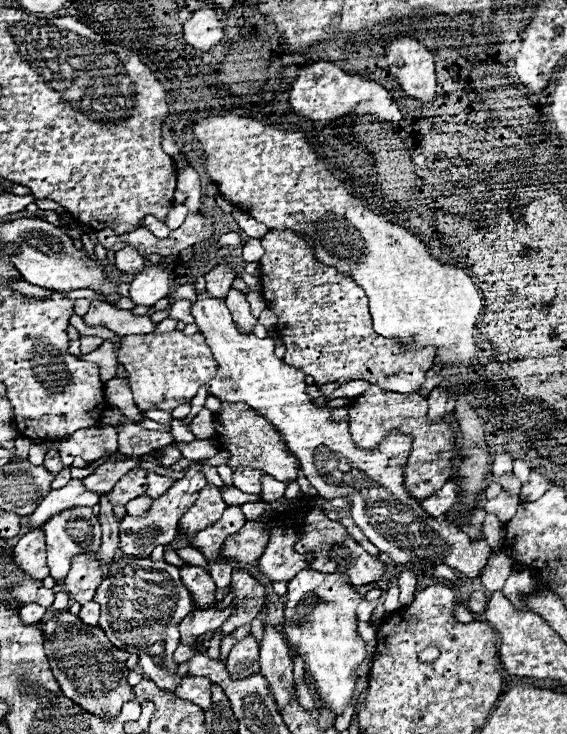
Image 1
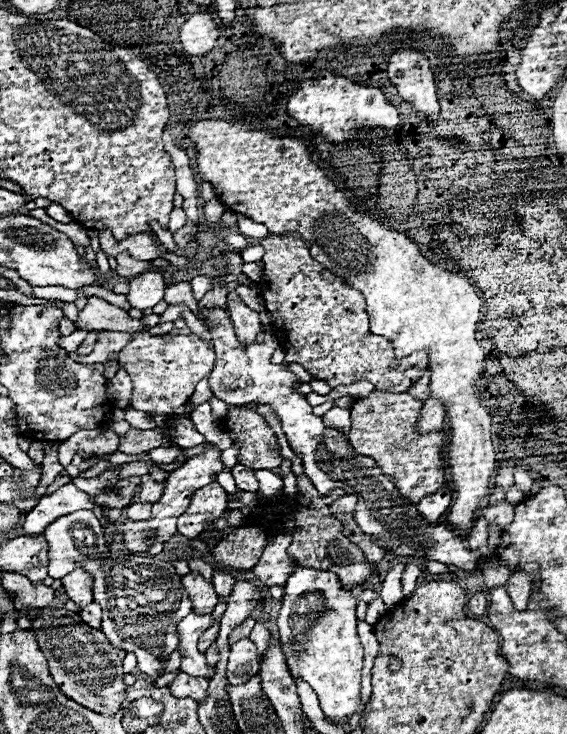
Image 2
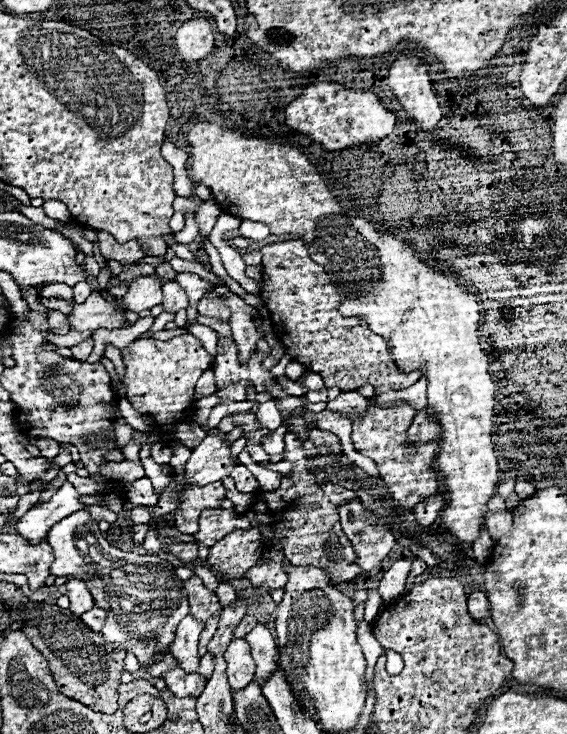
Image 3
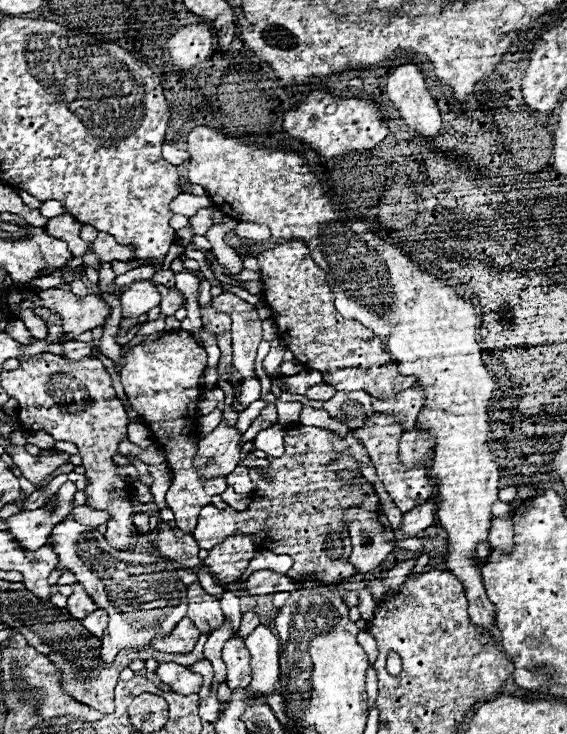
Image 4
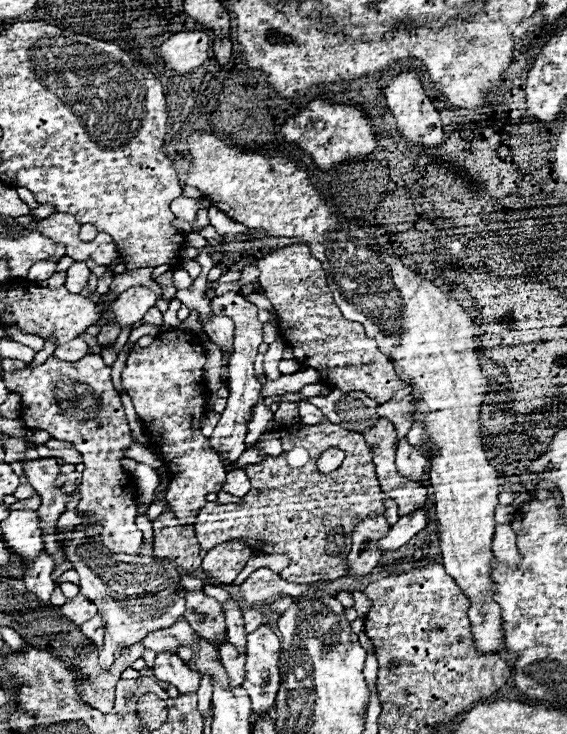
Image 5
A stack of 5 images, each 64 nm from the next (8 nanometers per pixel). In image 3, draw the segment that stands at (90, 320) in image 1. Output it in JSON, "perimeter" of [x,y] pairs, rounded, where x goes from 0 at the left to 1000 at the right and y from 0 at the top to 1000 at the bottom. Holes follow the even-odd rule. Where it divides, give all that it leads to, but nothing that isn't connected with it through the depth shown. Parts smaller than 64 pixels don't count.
{"perimeter":[[[162,398],[148,414],[134,414],[131,409],[127,414],[131,414],[131,425],[120,431],[127,450],[138,450],[138,452],[162,450],[166,452],[173,447],[205,450],[205,447],[233,444],[229,439],[222,439],[219,425],[208,422],[190,409],[183,409],[176,398]]]}

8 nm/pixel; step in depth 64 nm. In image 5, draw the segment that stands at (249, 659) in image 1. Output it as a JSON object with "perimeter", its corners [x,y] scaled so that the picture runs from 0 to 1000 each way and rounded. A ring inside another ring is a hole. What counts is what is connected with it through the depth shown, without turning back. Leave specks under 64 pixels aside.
{"perimeter":[[[395,875],[388,880],[388,899],[402,916],[406,924],[406,935],[427,935],[430,924],[434,924],[434,891],[420,888],[413,877]]]}

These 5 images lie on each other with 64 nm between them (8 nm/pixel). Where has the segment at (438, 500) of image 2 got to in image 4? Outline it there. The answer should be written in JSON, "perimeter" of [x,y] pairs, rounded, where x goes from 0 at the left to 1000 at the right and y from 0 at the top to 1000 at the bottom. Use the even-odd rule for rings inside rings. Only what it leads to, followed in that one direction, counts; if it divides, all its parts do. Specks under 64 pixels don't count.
{"perimeter":[[[765,684],[737,687],[737,692],[727,692],[723,698],[713,700],[705,725],[713,725],[716,730],[734,730],[737,725],[744,725],[744,722],[751,722],[755,717],[762,717],[762,711],[765,711],[765,698],[769,698],[769,687],[765,687]]]}

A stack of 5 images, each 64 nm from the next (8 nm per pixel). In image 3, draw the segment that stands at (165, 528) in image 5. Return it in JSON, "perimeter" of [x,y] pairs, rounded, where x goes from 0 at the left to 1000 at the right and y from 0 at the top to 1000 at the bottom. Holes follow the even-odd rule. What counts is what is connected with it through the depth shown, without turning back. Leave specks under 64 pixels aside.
{"perimeter":[[[296,741],[303,757],[317,760],[325,768],[339,768],[349,757],[349,747],[342,741]]]}

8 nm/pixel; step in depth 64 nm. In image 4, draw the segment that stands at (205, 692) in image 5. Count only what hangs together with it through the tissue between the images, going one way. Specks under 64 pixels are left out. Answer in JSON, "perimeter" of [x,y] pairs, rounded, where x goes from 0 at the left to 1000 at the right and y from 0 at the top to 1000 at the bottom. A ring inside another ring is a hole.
{"perimeter":[[[363,896],[349,899],[346,905],[339,905],[339,907],[335,907],[335,913],[342,913],[342,916],[349,916],[349,918],[356,918],[356,921],[360,921],[360,932],[356,932],[353,946],[367,943],[367,940],[370,940],[370,929],[374,929],[374,905],[370,905],[370,899],[363,899]]]}

